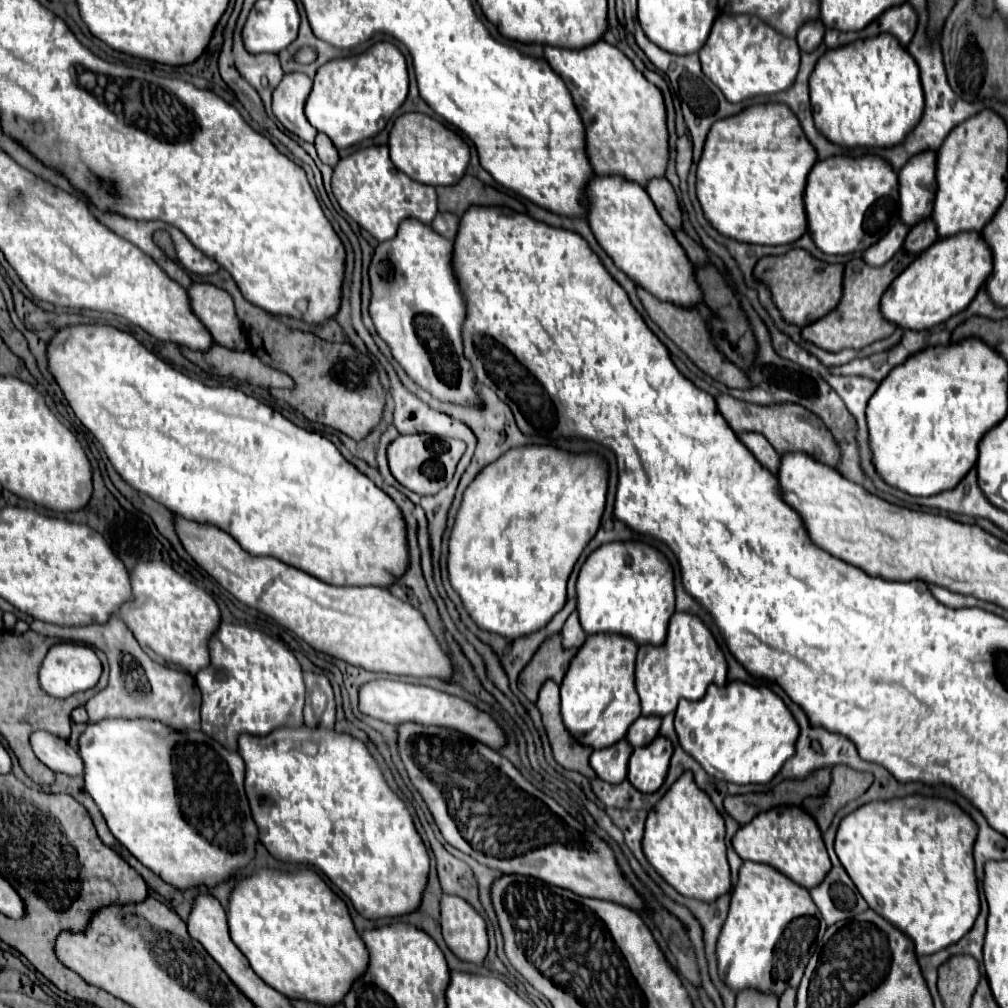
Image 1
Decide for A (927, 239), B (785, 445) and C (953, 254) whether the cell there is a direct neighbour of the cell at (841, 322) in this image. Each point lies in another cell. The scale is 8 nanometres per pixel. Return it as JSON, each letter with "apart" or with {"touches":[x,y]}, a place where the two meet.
{"A":{"touches":[908,252]},"B":"apart","C":{"touches":[885,291]}}

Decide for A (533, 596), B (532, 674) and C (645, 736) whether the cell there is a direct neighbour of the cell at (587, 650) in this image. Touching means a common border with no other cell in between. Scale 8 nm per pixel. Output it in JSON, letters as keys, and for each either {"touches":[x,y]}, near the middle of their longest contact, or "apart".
{"A":"apart","B":{"touches":[568,667]},"C":{"touches":[629,726]}}

